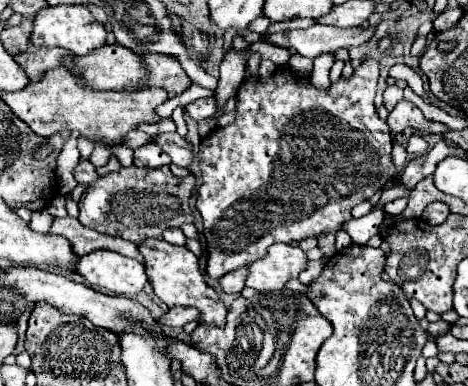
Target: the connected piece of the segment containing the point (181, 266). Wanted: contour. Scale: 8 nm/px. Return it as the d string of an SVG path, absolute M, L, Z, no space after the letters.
M146 240L144 244L140 244L140 252L144 254L144 266L152 282L152 288L168 308L190 306L200 312L200 318L198 318L200 324L214 324L220 328L222 324L226 324L228 308L224 306L224 302L216 300L216 290L206 284L206 276L200 270L200 260L196 254L192 254L188 248L168 244L166 240Z

